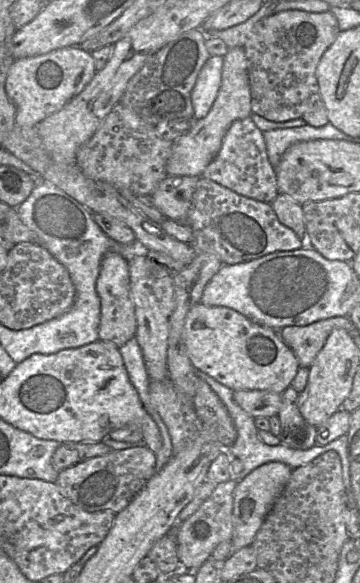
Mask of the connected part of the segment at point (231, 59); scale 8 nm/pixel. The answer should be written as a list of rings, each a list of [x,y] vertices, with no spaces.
[[[244,47],[229,48],[223,57],[222,80],[217,98],[204,118],[197,120],[186,135],[173,141],[166,165],[167,176],[201,177],[205,168],[218,154],[231,124],[250,117],[251,114],[251,92],[245,49]]]

